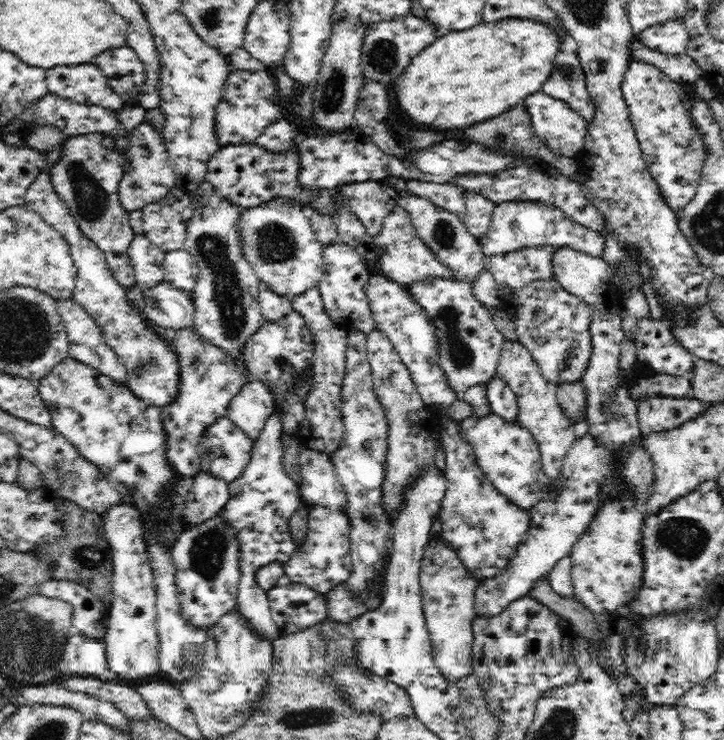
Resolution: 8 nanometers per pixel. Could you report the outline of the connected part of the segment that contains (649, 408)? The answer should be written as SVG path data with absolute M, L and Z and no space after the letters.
M653 397L639 403L638 426L644 437L655 432L675 429L699 413L706 413L708 404L690 398Z

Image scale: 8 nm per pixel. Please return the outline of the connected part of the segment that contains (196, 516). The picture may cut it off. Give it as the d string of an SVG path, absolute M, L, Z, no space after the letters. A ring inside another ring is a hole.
M200 470L193 477L192 488L186 496L184 510L182 510L183 520L186 526L200 526L208 521L209 518L215 517L220 513L226 502L230 500L229 482Z

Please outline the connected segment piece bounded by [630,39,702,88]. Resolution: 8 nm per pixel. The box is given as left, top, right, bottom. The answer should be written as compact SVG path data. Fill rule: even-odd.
M637 39L632 42L630 50L633 50L633 61L657 66L673 82L679 83L683 87L689 88L701 77L702 70L696 61L686 53L684 55L664 55L650 50Z

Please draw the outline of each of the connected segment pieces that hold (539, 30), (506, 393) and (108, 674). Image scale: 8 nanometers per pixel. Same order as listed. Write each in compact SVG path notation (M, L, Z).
M518 18L482 22L471 29L449 31L438 36L431 46L422 50L410 62L394 86L390 87L392 96L412 120L426 124L426 128L454 130L494 118L516 106L518 100L541 91L548 81L561 45L561 40L554 32L548 25Z
M496 374L486 385L486 398L492 412L505 421L518 421L519 410L516 395Z
M72 631L63 648L63 671L76 676L92 676L106 682L118 680L108 665L106 643Z

